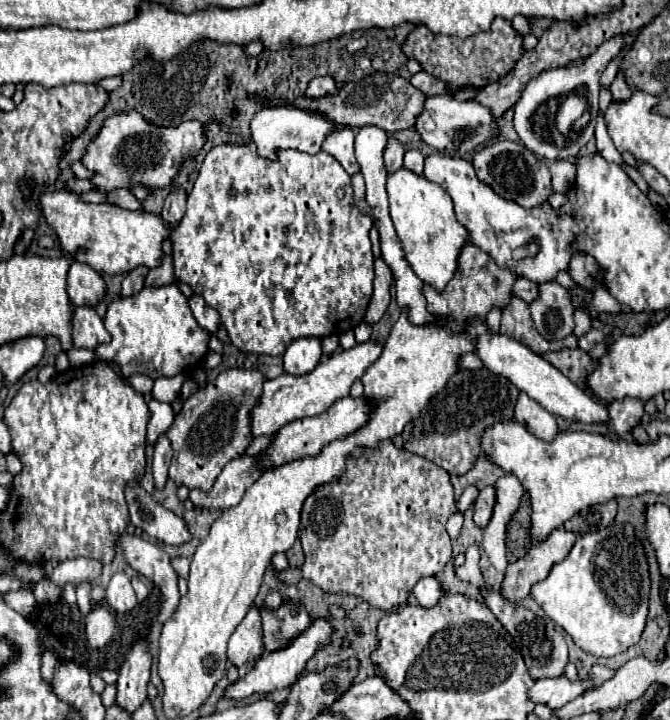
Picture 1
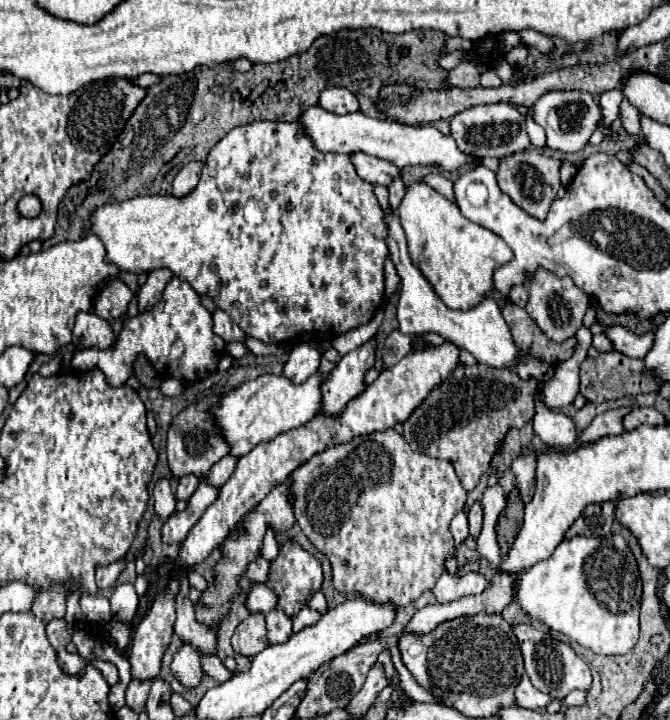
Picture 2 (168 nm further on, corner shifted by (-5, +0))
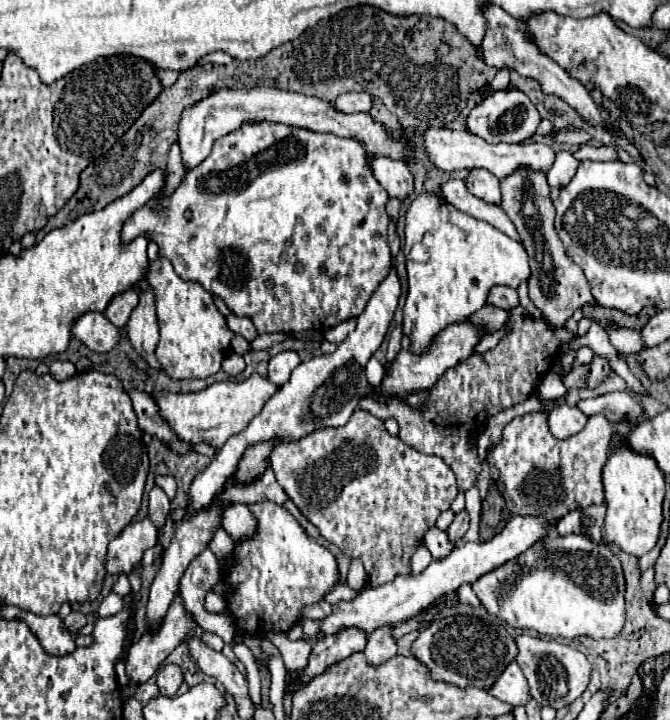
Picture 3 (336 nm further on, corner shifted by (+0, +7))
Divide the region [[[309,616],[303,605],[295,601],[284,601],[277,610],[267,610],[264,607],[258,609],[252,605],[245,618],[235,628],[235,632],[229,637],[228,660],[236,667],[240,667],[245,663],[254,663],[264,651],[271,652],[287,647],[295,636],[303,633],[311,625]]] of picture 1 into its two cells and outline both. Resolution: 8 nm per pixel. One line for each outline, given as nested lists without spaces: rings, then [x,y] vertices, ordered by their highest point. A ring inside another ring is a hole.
[[[284,601],[277,610],[260,608],[265,651],[283,649],[295,636],[311,625],[309,613],[301,603]]]
[[[252,605],[227,644],[228,660],[236,667],[254,663],[265,651],[260,609]]]

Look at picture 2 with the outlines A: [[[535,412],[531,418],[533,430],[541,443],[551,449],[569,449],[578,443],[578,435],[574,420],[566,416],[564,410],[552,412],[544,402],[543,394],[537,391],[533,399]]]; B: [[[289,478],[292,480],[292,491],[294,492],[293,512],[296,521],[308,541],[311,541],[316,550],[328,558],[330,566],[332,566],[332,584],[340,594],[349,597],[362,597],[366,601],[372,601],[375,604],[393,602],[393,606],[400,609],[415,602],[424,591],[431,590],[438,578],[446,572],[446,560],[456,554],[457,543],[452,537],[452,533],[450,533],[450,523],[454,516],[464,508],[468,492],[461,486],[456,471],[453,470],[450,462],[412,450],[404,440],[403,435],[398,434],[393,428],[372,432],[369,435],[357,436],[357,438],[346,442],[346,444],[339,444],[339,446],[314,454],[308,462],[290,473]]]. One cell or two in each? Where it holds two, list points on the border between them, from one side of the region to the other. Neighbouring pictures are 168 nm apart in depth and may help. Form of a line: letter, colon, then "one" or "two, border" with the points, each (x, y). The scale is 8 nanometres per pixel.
A: one
B: one

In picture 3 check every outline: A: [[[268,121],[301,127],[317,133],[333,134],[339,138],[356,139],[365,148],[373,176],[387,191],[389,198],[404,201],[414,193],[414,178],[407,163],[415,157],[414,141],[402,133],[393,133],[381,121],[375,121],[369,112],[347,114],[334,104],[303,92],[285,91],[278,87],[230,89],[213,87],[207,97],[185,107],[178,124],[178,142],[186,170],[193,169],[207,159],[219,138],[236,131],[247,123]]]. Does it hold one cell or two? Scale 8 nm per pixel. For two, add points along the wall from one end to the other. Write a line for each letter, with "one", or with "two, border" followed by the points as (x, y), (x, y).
A: two, border (368, 154), (370, 153), (375, 157), (401, 159), (406, 163)

